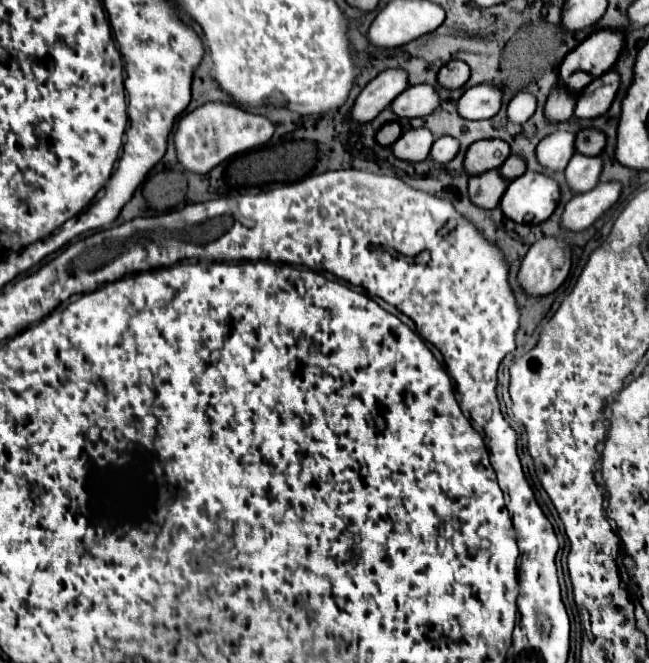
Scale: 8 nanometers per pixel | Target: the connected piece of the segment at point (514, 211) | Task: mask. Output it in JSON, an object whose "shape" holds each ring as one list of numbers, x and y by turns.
{"shape":[[526,172,506,186,502,212,516,224,540,224,550,218,560,198,558,184,538,172]]}

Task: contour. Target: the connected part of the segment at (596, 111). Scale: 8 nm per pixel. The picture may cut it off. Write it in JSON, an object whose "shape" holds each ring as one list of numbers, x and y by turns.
{"shape":[[608,70,606,74,602,74,594,82,590,82,578,94,574,116,580,120,602,116,610,108,614,96,618,92,618,84,620,84,620,76,616,70]]}

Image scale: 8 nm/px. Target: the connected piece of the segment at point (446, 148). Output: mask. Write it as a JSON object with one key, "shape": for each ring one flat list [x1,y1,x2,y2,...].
{"shape":[[442,136,442,138,434,140,432,150,430,150,430,158,438,164,446,164,456,156,458,148,460,148,458,140,454,140,452,136]]}

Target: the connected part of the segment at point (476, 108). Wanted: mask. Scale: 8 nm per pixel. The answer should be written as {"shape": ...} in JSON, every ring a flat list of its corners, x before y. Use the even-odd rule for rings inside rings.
{"shape":[[490,84,468,88,458,100,458,114,466,120,486,120,498,114,502,90]]}

